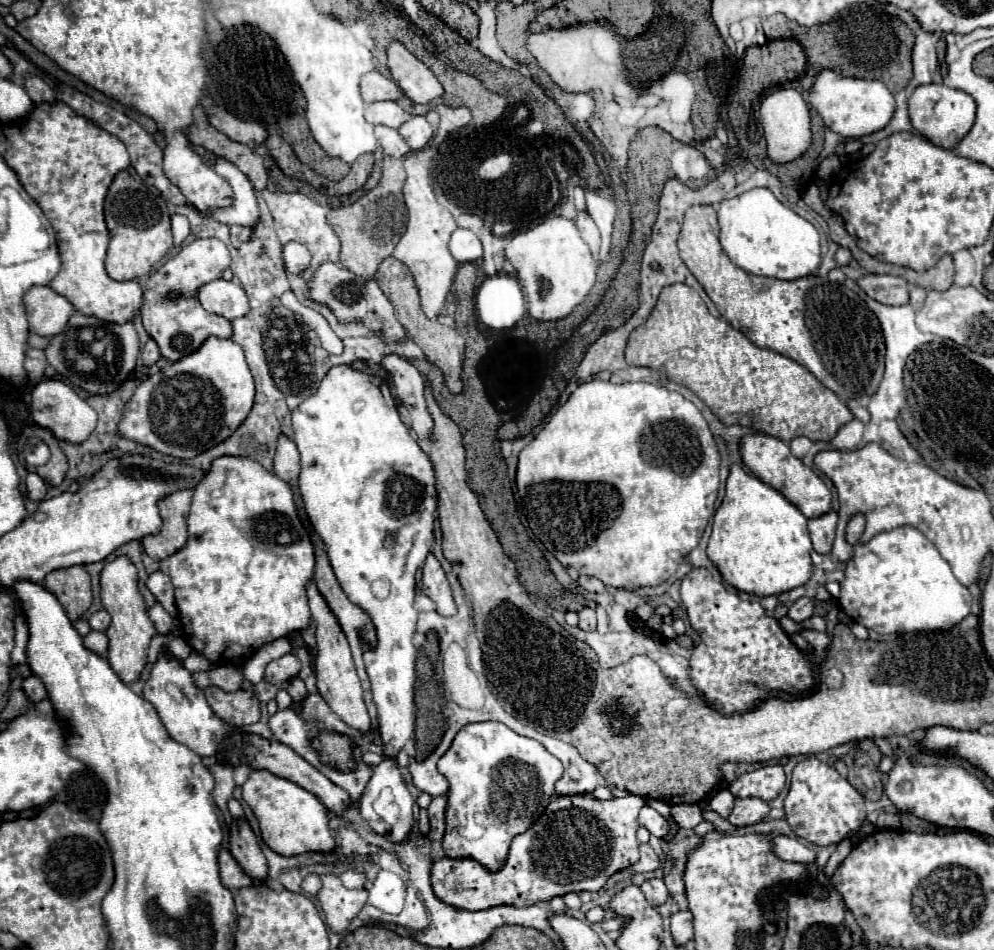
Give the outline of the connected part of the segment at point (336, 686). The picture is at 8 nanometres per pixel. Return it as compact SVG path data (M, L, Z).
M311 580L307 584L307 600L309 600L309 610L311 610L311 618L317 626L315 630L315 638L317 638L317 658L315 658L315 676L317 676L317 688L319 694L323 696L323 700L331 706L331 710L351 728L359 730L361 734L367 734L371 730L371 720L363 702L363 694L361 694L361 682L357 678L355 666L353 666L353 658L351 658L351 650L349 650L349 642L335 618L335 614L331 612L331 608L327 606L323 594L319 592L317 584Z

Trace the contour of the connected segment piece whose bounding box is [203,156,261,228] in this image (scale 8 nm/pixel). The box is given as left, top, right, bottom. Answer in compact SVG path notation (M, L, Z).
M215 156L207 162L219 176L225 176L227 182L233 188L233 204L227 208L213 208L209 212L205 212L205 218L213 218L217 222L223 222L227 226L249 226L255 228L261 220L261 210L257 204L257 196L255 196L255 188L249 182L249 178L235 168L235 164L231 164L229 160L223 160L221 156Z

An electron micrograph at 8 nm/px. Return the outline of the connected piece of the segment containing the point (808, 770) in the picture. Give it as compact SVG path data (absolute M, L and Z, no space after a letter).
M809 756L793 768L791 786L785 798L785 818L799 838L811 840L819 846L829 846L861 828L865 820L865 798L845 778L841 778L833 766Z

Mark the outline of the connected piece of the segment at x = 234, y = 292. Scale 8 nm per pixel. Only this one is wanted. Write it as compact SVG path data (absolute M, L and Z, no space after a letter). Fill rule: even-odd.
M223 278L203 284L203 288L197 290L197 300L207 312L225 316L227 320L245 316L249 312L249 300L243 288Z

